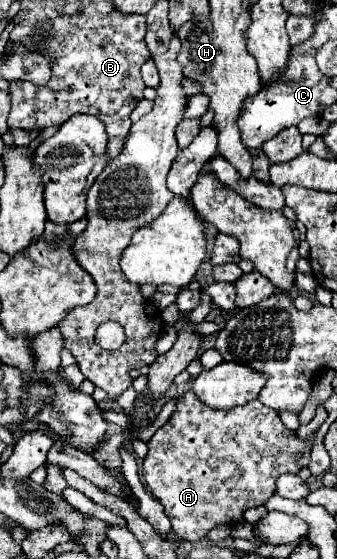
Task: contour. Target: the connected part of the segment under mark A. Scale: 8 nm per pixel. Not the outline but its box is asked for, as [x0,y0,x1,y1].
[144,390,312,542]

